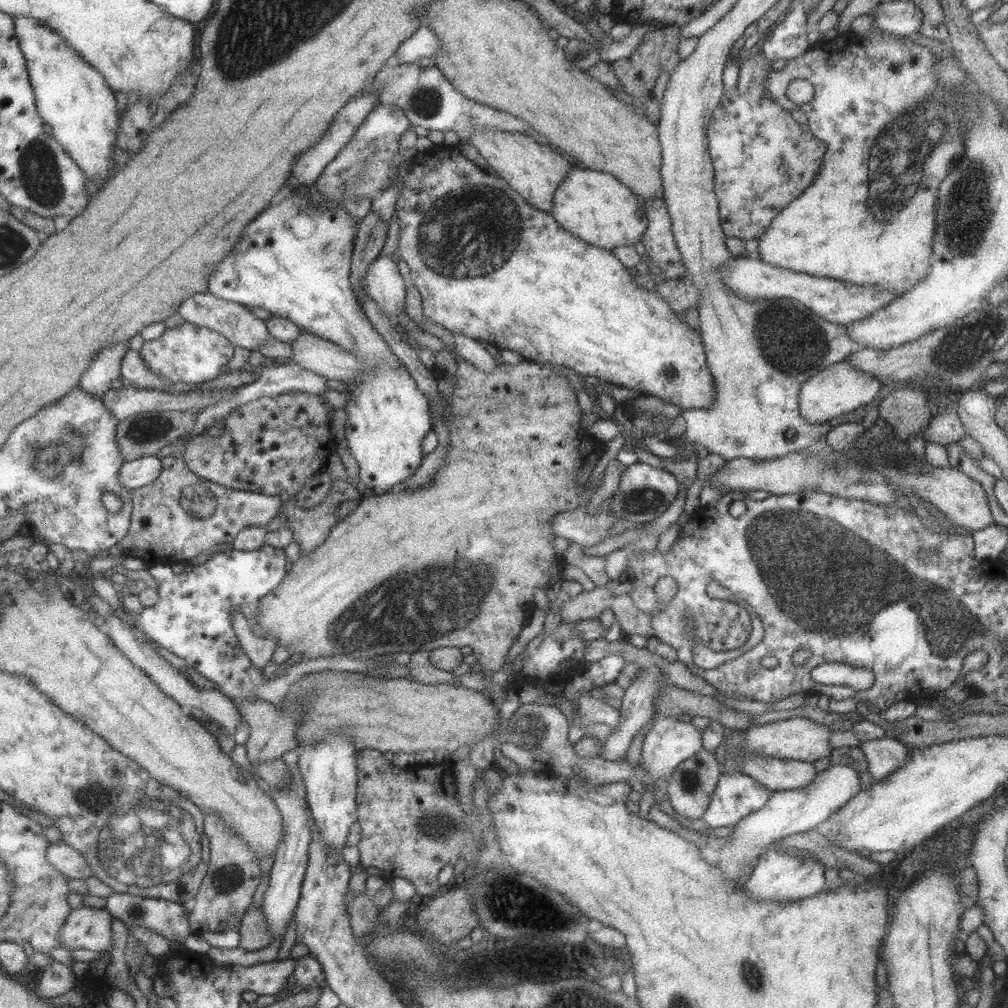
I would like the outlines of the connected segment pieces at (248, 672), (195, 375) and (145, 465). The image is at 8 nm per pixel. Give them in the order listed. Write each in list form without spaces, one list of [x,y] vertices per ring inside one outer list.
[[[265,544],[256,550],[230,549],[218,552],[203,564],[193,565],[191,570],[182,571],[180,574],[173,574],[166,564],[155,564],[147,570],[157,584],[157,602],[153,606],[143,607],[143,610],[135,618],[138,619],[138,622],[133,622],[133,624],[139,625],[143,635],[149,638],[152,643],[157,643],[167,652],[177,655],[201,676],[213,682],[217,686],[217,691],[223,696],[233,698],[233,700],[257,701],[253,690],[257,686],[265,684],[271,677],[261,673],[239,647],[237,636],[231,628],[229,610],[239,612],[241,604],[245,604],[250,609],[257,608],[261,596],[269,594],[283,580],[283,576],[286,575],[285,566],[287,566],[287,558],[284,550]]]
[[[183,322],[177,327],[165,329],[157,340],[144,341],[137,351],[143,363],[159,375],[165,383],[206,382],[220,374],[219,368],[233,356],[233,347],[225,336],[205,327]]]
[[[145,455],[133,460],[124,461],[119,466],[117,481],[127,490],[137,489],[150,484],[159,476],[159,458],[156,455]]]

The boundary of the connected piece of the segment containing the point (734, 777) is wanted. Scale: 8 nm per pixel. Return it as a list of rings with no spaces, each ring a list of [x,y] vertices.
[[[741,773],[720,775],[700,820],[707,828],[733,825],[741,817],[761,808],[769,796],[771,791],[749,776]]]

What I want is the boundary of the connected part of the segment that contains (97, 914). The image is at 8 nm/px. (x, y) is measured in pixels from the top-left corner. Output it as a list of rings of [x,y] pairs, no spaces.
[[[81,905],[69,911],[61,929],[62,948],[72,950],[91,950],[103,952],[111,950],[111,923],[108,912],[104,908]]]

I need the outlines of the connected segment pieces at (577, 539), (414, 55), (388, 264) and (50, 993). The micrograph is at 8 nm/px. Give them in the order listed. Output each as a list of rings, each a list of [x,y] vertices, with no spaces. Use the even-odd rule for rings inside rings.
[[[611,497],[605,498],[593,516],[577,507],[571,512],[557,514],[551,522],[554,536],[573,541],[579,547],[595,547],[599,540],[605,539],[610,527],[620,520],[610,514],[611,500]]]
[[[421,26],[417,32],[413,32],[413,36],[409,36],[409,39],[398,47],[389,61],[391,63],[413,63],[422,58],[433,60],[437,50],[438,42],[433,32]]]
[[[377,256],[365,272],[367,296],[396,326],[394,318],[405,312],[405,284],[397,269],[396,256]]]
[[[53,960],[43,969],[40,981],[35,986],[35,992],[40,992],[46,997],[56,997],[76,987],[76,977],[65,965]]]

